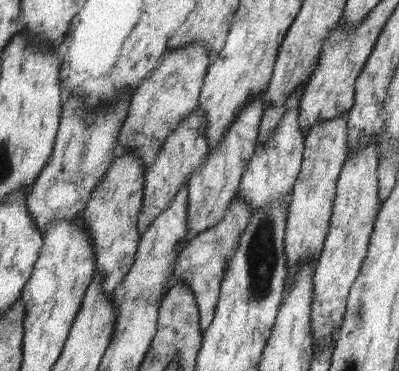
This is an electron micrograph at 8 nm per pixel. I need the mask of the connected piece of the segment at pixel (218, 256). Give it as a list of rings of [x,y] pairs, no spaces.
[[[239,192],[233,198],[232,203],[229,204],[229,208],[225,211],[223,218],[213,228],[207,228],[205,232],[193,236],[189,240],[189,244],[184,245],[180,255],[177,257],[174,280],[185,282],[189,286],[189,292],[191,292],[196,307],[199,309],[201,333],[209,326],[213,318],[215,303],[217,296],[219,296],[219,283],[223,278],[227,260],[229,260],[229,256],[233,256],[237,244],[240,243],[241,232],[245,230],[245,226],[249,222],[249,208],[247,208],[245,202],[237,200],[237,195],[239,195]]]

